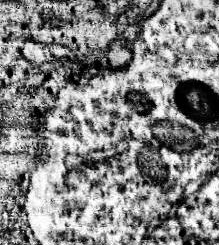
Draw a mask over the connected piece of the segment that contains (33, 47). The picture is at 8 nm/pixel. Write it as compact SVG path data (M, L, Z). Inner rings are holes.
M32 39L26 41L26 45L22 49L22 57L28 59L32 65L42 65L42 63L54 59L50 45L42 45L42 43L36 43Z

